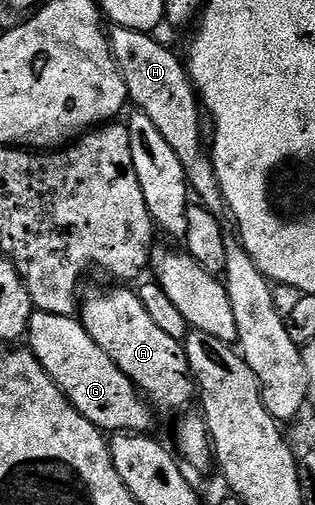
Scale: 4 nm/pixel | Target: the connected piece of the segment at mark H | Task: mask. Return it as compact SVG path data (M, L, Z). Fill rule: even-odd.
M112 26L107 35L114 60L122 72L127 101L131 105L133 102L139 113L150 116L150 121L158 127L158 132L162 132L166 144L174 148L174 156L182 160L189 191L200 197L197 198L199 205L205 206L215 218L227 219L228 201L220 187L201 122L202 103L181 55L179 58L170 47L152 38L156 36L142 30Z

